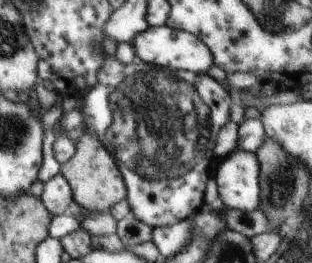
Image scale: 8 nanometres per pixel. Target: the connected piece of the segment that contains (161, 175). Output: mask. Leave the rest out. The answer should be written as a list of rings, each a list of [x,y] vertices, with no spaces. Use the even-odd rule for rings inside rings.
[[[105,52],[104,57],[102,66],[97,74],[96,85],[90,89],[90,92],[84,98],[79,97],[80,109],[86,133],[97,136],[97,139],[103,144],[103,147],[108,153],[110,153],[110,156],[115,160],[115,163],[119,168],[127,190],[126,201],[130,207],[132,216],[136,220],[146,224],[148,227],[152,227],[152,229],[173,225],[184,219],[194,217],[205,203],[204,192],[210,174],[215,167],[216,158],[214,149],[217,143],[217,136],[220,129],[230,121],[230,105],[235,98],[232,96],[232,93],[230,93],[228,88],[222,85],[222,83],[215,81],[211,77],[206,77],[206,74],[198,74],[198,77],[196,77],[196,85],[194,85],[194,83],[187,83],[184,79],[180,79],[180,71],[162,68],[153,64],[146,64],[139,59],[136,59],[129,65],[124,65],[124,63],[120,63],[116,57],[107,55]]]

